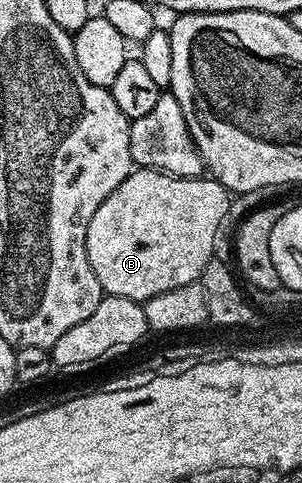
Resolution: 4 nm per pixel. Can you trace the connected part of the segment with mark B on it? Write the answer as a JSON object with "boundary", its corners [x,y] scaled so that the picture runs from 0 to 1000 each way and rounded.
{"boundary":[[[434,354],[421,371],[344,416],[344,424],[318,433],[291,466],[291,549],[305,549],[305,565],[318,565],[318,582],[331,582],[341,605],[424,615],[474,629],[530,607],[556,607],[556,598],[596,598],[596,590],[659,584],[675,549],[712,534],[709,501],[762,437],[762,412],[765,398],[702,366],[613,371],[546,362],[536,354]]]}

